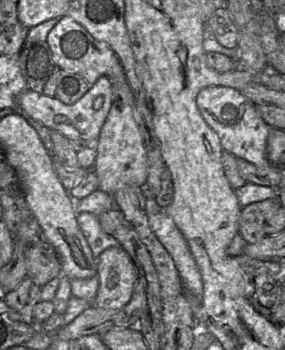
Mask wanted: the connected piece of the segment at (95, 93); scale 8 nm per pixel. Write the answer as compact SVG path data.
M101 76L74 104L65 104L55 96L43 95L28 88L18 98L18 106L23 116L29 116L49 129L59 131L71 141L83 140L87 143L95 142L98 139L112 103L112 82L106 76Z

